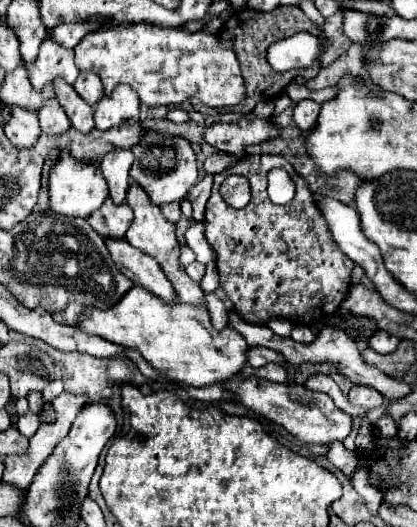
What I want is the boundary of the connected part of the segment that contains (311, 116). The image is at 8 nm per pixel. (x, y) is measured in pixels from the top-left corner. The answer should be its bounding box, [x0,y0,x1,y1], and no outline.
[292,99,320,131]

